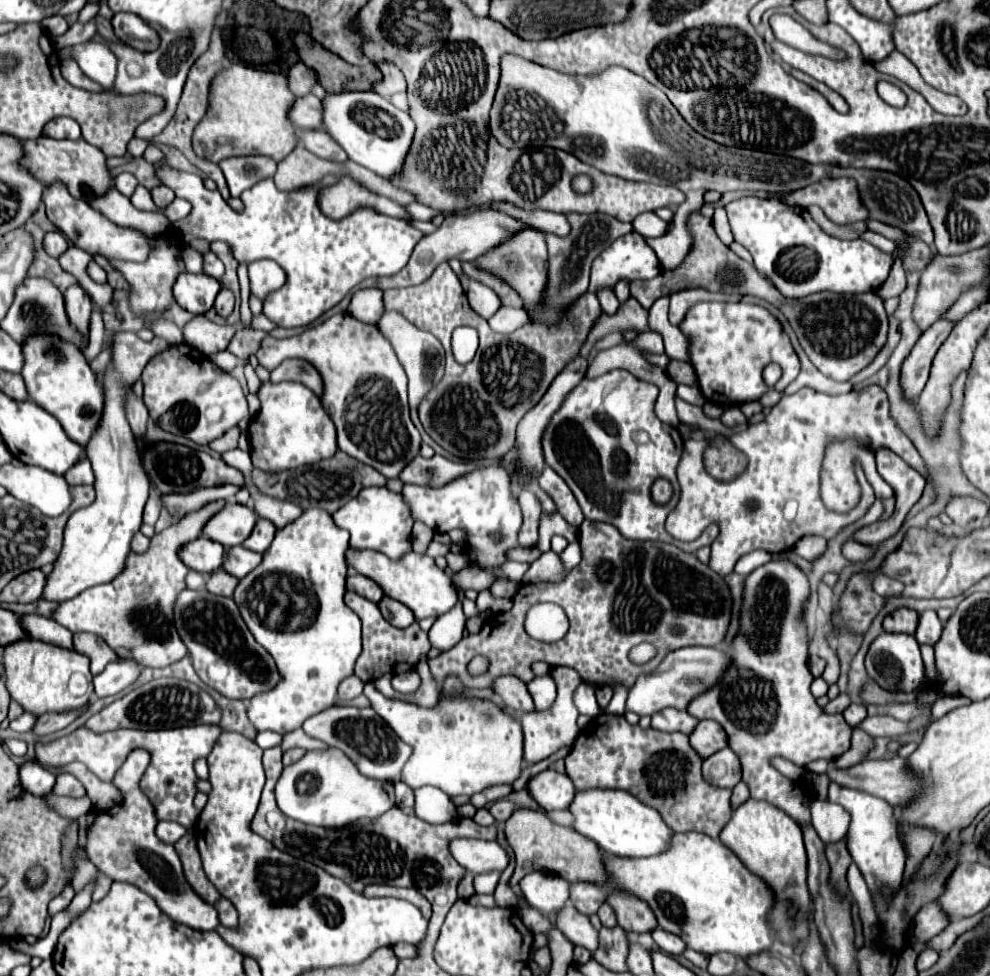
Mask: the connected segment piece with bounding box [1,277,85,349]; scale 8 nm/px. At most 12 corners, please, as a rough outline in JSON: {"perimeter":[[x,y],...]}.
{"perimeter":[[23,279],[1,321],[17,343],[37,331],[83,337],[49,279]]}

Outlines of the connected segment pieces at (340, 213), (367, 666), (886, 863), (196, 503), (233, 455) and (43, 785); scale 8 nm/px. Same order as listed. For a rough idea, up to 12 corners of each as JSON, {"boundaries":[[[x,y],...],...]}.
{"boundaries":[[[349,177],[319,193],[329,219],[359,207],[409,219],[403,205],[359,187]],[[345,593],[363,623],[363,683],[411,671],[431,643],[419,623],[393,627],[373,601]],[[829,785],[851,813],[847,847],[871,895],[899,891],[905,851],[893,807]],[[215,485],[185,495],[163,495],[171,515],[181,515],[215,499],[231,499],[239,487]],[[243,449],[221,455],[223,461],[239,469],[245,477],[251,473],[251,455]],[[25,763],[21,785],[31,795],[47,795],[55,775],[39,763]]]}

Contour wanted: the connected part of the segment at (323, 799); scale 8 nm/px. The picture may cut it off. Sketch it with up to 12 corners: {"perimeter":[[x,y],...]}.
{"perimeter":[[341,749],[283,767],[279,809],[339,829],[395,805]]}

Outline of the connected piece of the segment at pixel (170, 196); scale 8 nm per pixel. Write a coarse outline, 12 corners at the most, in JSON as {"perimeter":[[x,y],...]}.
{"perimeter":[[160,184],[150,191],[153,202],[164,209],[175,198],[174,192]]}

